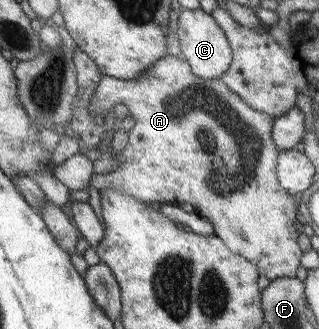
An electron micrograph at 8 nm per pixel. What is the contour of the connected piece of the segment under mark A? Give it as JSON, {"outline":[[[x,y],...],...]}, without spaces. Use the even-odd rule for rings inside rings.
{"outline":[[[169,54],[128,81],[101,76],[87,107],[89,116],[105,114],[116,103],[127,107],[135,124],[128,131],[127,145],[118,157],[121,164],[107,174],[93,174],[90,177],[91,187],[97,190],[111,187],[147,203],[189,203],[194,212],[211,222],[213,233],[229,251],[253,263],[259,276],[269,281],[295,278],[302,256],[297,246],[298,233],[293,226],[298,210],[297,196],[287,193],[277,181],[279,149],[270,137],[274,119],[271,115],[251,109],[219,78],[200,79],[192,75],[183,59]]]}

